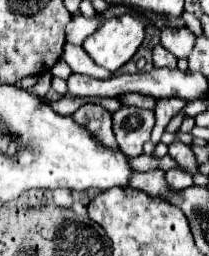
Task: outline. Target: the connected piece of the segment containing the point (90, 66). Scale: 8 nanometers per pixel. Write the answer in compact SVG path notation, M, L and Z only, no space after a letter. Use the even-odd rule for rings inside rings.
M66 44L64 46L64 54L62 54L62 60L68 62L68 66L78 72L78 74L86 74L86 76L92 76L92 78L100 78L100 80L106 80L110 78L112 74L106 72L104 68L100 66L94 66L92 58L86 54L86 50L82 46L74 46L74 44Z

